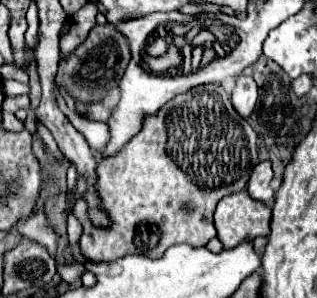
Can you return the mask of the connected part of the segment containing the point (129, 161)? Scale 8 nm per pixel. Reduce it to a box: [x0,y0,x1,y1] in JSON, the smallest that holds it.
[74,87,256,263]

